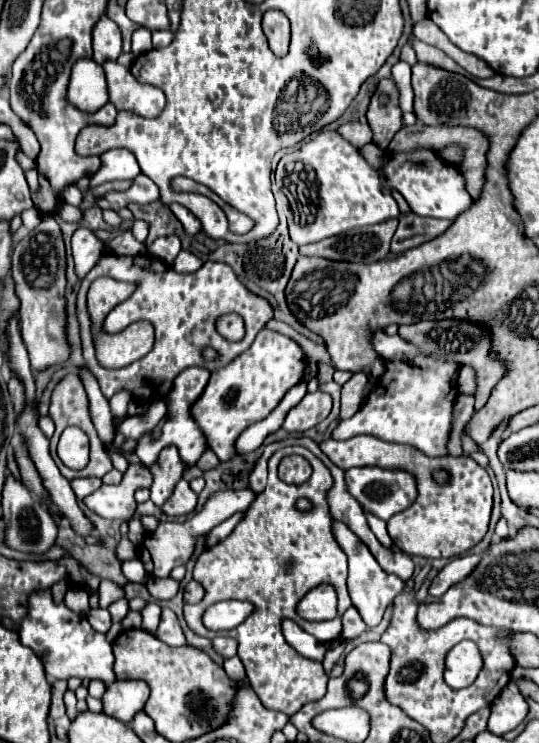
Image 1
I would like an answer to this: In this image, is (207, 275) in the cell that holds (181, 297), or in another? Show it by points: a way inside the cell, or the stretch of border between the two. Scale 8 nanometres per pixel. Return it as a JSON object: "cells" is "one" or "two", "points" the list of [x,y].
{"cells":"one","points":[[181,304]]}

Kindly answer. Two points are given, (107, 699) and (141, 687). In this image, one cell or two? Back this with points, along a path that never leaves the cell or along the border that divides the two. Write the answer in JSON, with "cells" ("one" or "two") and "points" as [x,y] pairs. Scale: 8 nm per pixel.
{"cells":"one","points":[[129,699]]}

